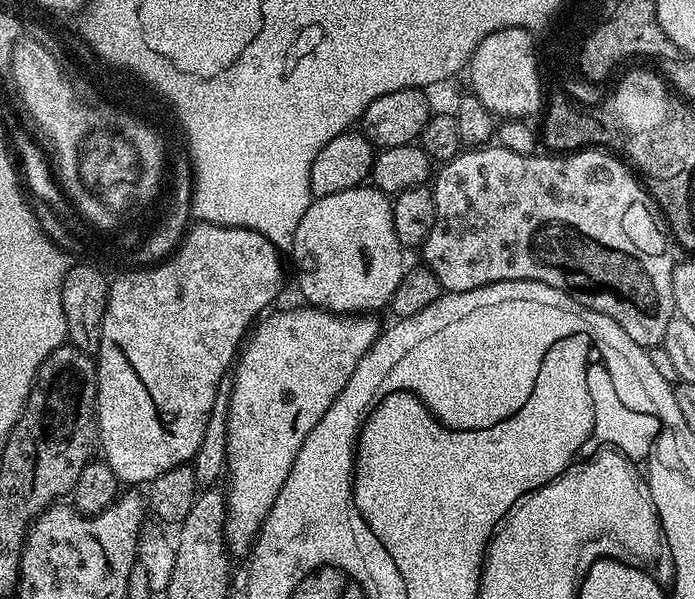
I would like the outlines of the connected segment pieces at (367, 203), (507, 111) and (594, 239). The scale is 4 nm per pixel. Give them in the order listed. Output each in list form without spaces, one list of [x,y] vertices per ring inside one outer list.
[[[361,186],[359,188],[351,188],[350,190],[342,190],[338,194],[315,197],[310,207],[306,210],[306,214],[302,214],[302,218],[298,222],[298,230],[292,239],[290,251],[292,251],[292,260],[296,263],[297,270],[300,271],[296,276],[296,280],[300,283],[301,294],[308,299],[305,301],[307,301],[311,307],[323,308],[326,312],[338,312],[341,314],[368,314],[373,310],[376,310],[372,308],[380,308],[382,306],[384,308],[395,294],[395,291],[398,290],[399,283],[402,282],[406,271],[406,264],[404,264],[406,249],[404,245],[398,242],[398,234],[394,234],[392,200],[375,186]]]
[[[501,32],[483,40],[466,68],[471,93],[495,108],[498,118],[524,120],[541,111],[543,99],[537,96],[536,72],[533,71],[532,46],[524,32]]]
[[[483,146],[461,150],[454,159],[447,161],[441,167],[444,169],[441,172],[439,169],[434,176],[432,193],[436,203],[436,221],[434,222],[434,230],[430,230],[430,234],[422,246],[423,263],[433,272],[444,292],[465,292],[507,280],[542,282],[546,286],[554,286],[558,290],[562,290],[582,307],[594,310],[598,314],[606,314],[606,318],[618,322],[618,326],[622,326],[622,330],[626,330],[626,334],[630,334],[630,338],[634,338],[634,342],[638,342],[638,346],[649,349],[656,345],[663,345],[666,326],[670,326],[676,311],[674,294],[672,293],[674,257],[668,253],[669,237],[666,235],[661,221],[656,221],[658,216],[654,211],[653,201],[650,199],[645,185],[615,155],[604,150],[577,150],[571,154],[540,155],[514,154],[514,150],[506,150],[499,146]]]

